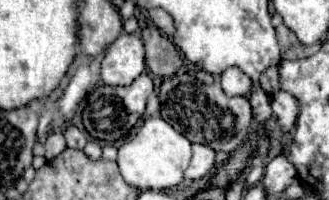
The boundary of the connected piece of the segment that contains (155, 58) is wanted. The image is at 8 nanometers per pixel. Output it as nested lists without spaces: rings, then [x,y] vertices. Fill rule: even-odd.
[[[150,24],[142,30],[142,42],[146,48],[146,66],[154,76],[168,78],[178,72],[182,66],[182,56],[166,34]]]

